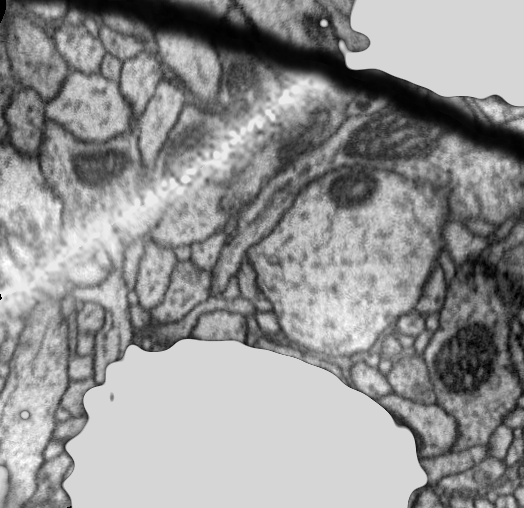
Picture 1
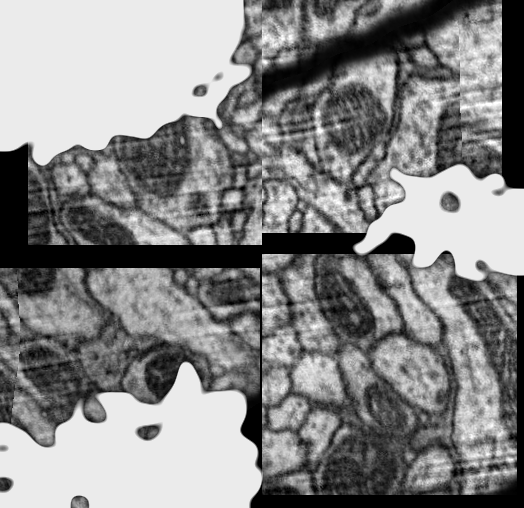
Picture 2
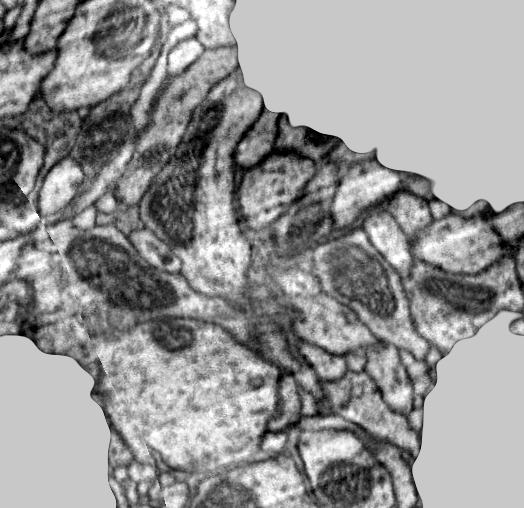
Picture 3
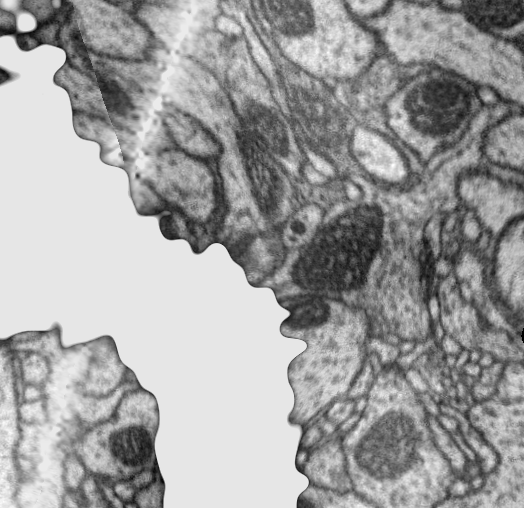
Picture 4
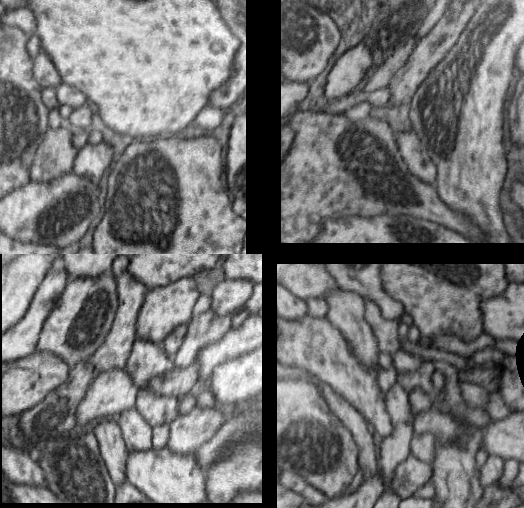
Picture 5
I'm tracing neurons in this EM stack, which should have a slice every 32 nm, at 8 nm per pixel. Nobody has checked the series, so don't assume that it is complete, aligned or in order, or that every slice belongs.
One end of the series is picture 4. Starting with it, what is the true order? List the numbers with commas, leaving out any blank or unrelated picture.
4, 1, 3, 5, 2

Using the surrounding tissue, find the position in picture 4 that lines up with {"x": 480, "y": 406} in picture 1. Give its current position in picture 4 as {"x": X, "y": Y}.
{"x": 411, "y": 496}

